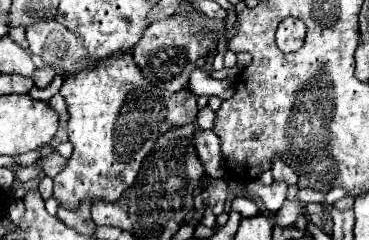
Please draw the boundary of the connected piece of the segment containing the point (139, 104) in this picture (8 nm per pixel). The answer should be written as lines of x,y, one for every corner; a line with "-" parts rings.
112,57
110,61
98,65
96,69
88,69
80,73
80,77
66,79
62,89
62,97
68,103
70,121
68,121
68,141
74,145
74,153
68,159
66,167
58,177
54,177
54,197
56,201
66,209
78,209
82,201
94,203
96,199
102,201
118,201
122,193
134,183
138,169
142,165
142,159
152,151
152,145
160,137
160,133
166,133
170,127
194,123
198,107
196,107
196,95
192,91
160,91
148,87
148,81
144,75
140,75
140,69
132,61
132,57

